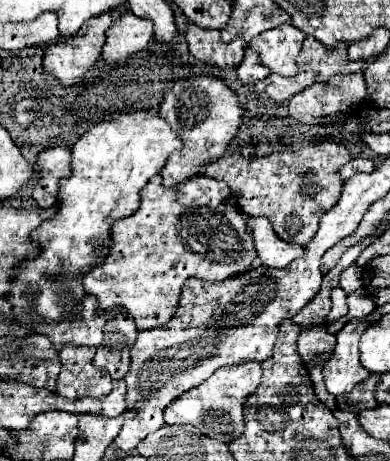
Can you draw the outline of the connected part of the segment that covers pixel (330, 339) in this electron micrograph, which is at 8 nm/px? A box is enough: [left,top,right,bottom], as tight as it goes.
[298,324,336,368]

